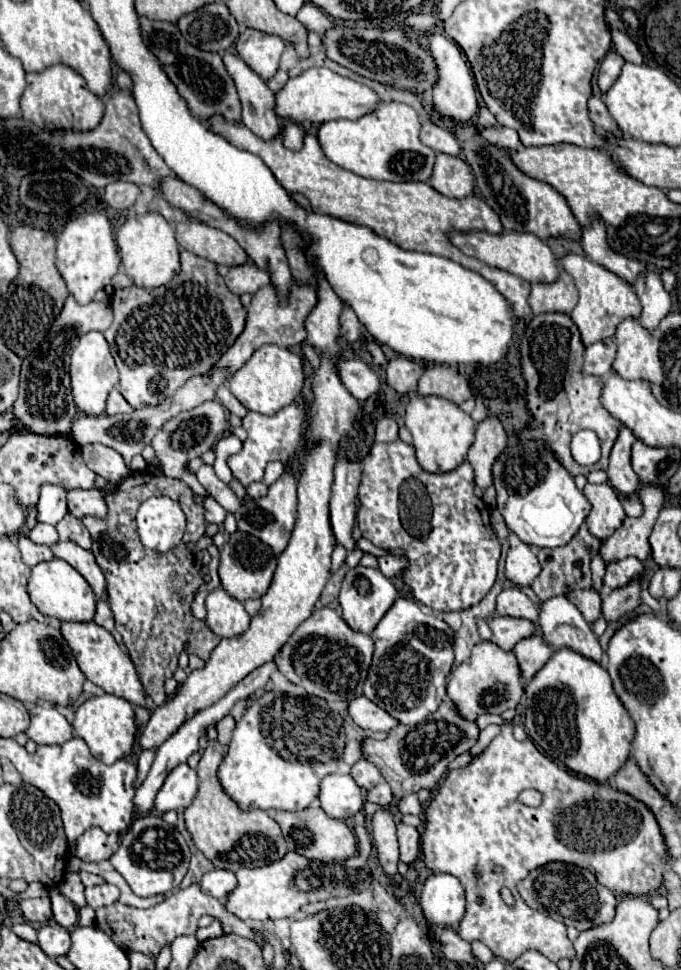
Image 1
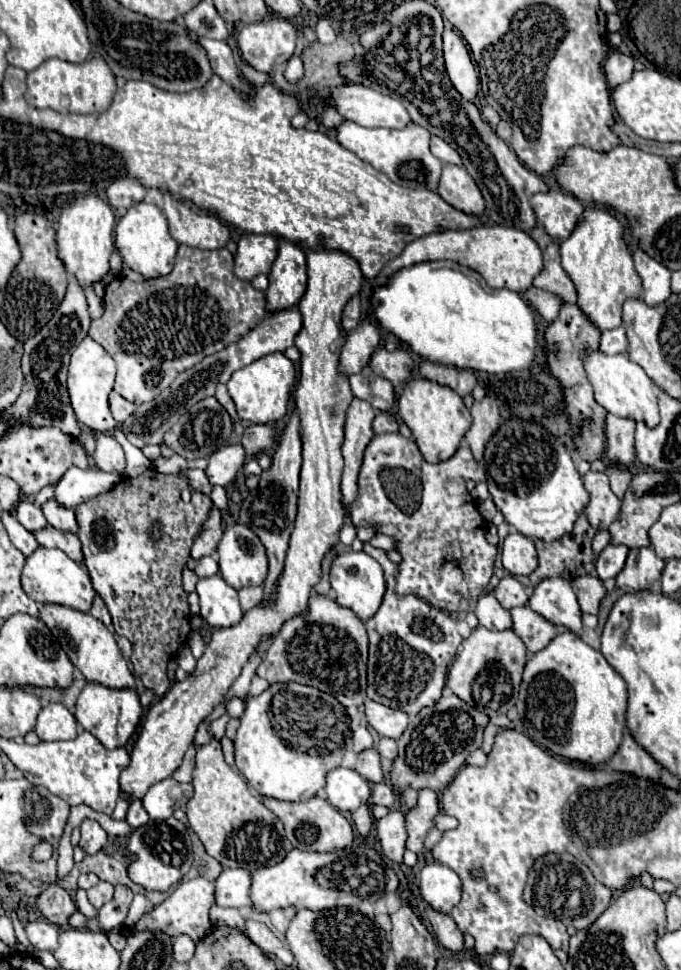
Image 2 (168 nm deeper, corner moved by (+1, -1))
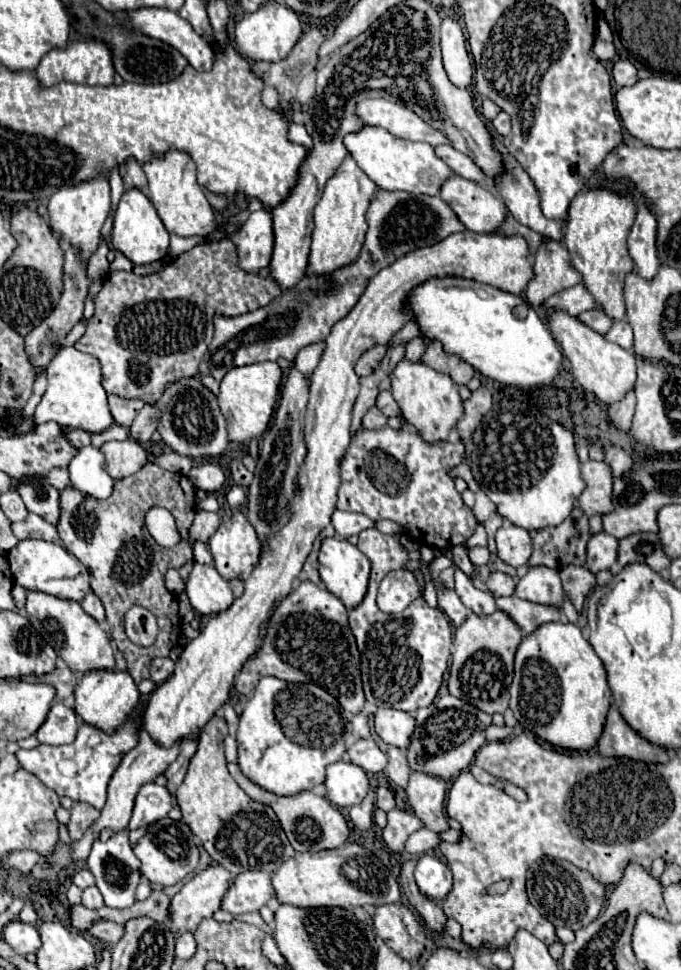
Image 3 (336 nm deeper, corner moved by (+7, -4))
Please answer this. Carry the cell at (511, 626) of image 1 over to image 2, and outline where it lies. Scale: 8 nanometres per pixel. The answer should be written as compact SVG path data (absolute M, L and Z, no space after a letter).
M487 593L477 599L475 615L479 623L491 631L507 631L511 629L511 613L499 605L493 593Z

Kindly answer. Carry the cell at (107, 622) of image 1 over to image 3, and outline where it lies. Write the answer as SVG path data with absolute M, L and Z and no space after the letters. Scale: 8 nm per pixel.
M89 592L89 594L81 600L81 606L83 606L83 610L85 610L89 616L93 616L101 626L105 626L105 610L103 610L103 604L101 604L101 600L99 600L93 592Z

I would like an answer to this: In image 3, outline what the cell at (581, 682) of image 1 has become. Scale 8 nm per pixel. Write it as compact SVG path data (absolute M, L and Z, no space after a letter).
M547 622L527 634L515 652L511 704L517 722L537 738L565 750L589 750L601 736L605 712L611 704L605 666L583 638L579 626Z

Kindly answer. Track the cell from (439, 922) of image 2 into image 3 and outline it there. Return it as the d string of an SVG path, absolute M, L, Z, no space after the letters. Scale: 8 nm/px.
M405 860L401 864L401 888L403 888L403 894L407 896L407 900L415 906L415 910L421 914L421 918L425 920L425 924L435 930L435 932L441 932L445 928L445 912L441 908L439 902L427 898L425 894L419 892L417 884L415 884L415 878L413 878L413 868L415 868L415 862L413 860Z

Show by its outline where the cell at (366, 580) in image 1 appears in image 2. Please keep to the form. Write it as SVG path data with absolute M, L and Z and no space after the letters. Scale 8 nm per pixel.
M343 551L335 561L333 561L333 567L331 567L331 587L335 589L335 595L337 595L337 603L341 607L347 607L351 609L363 623L367 619L371 619L381 601L383 601L383 595L385 595L385 577L383 577L383 569L379 565L379 561L375 561L373 557L367 557L367 553L359 551Z

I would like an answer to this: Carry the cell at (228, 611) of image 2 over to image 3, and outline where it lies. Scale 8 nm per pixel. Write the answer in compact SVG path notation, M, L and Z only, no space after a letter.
M193 564L187 582L187 596L191 606L203 616L217 614L233 602L229 582L211 564Z

